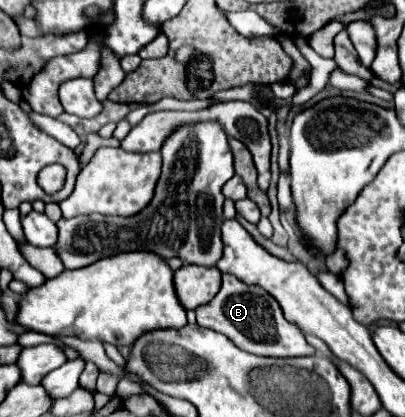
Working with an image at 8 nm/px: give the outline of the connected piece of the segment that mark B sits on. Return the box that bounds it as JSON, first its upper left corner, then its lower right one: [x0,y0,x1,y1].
[195,274,315,358]

